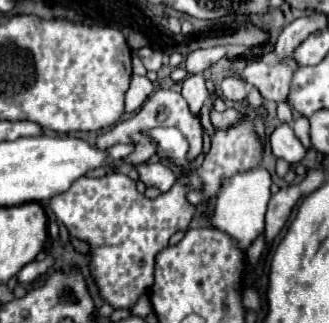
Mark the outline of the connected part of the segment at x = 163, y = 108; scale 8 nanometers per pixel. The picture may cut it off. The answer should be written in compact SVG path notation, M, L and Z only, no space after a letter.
M157 90L157 92L153 92L153 94L145 100L145 104L141 106L141 110L137 110L137 114L135 114L133 118L129 118L129 120L125 120L125 122L119 122L113 130L109 130L109 132L97 136L97 138L95 138L95 146L99 146L99 148L109 148L109 146L119 144L119 142L131 142L131 144L135 146L135 150L133 150L133 154L129 154L123 162L141 164L141 162L149 160L151 156L155 156L155 144L151 144L141 132L143 132L143 130L149 130L149 128L157 128L157 126L175 126L175 128L179 128L179 130L185 134L185 138L189 140L189 146L191 146L187 158L193 160L193 158L197 158L197 156L201 154L201 148L203 148L201 122L199 122L197 116L193 116L193 114L189 112L185 98L183 98L181 94L177 94L177 92L173 92L173 90Z

